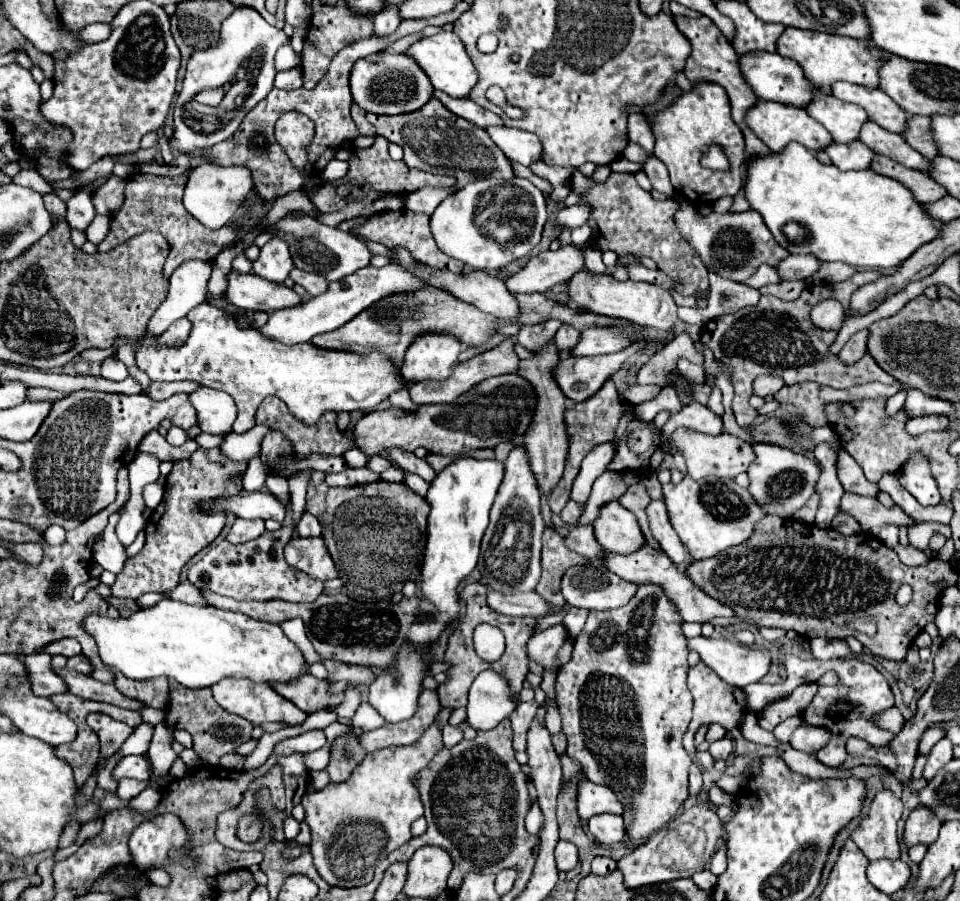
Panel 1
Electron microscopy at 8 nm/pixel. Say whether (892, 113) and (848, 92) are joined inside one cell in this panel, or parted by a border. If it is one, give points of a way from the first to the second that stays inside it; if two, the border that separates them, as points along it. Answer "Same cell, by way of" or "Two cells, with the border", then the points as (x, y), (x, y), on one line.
Same cell, by way of (869, 105)

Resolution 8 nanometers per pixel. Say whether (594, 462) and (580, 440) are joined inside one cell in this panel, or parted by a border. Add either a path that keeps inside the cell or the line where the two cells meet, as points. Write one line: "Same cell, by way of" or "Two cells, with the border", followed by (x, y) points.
Two cells, with the border (571, 499), (573, 483), (580, 473), (582, 460), (592, 451), (594, 446), (613, 441)

